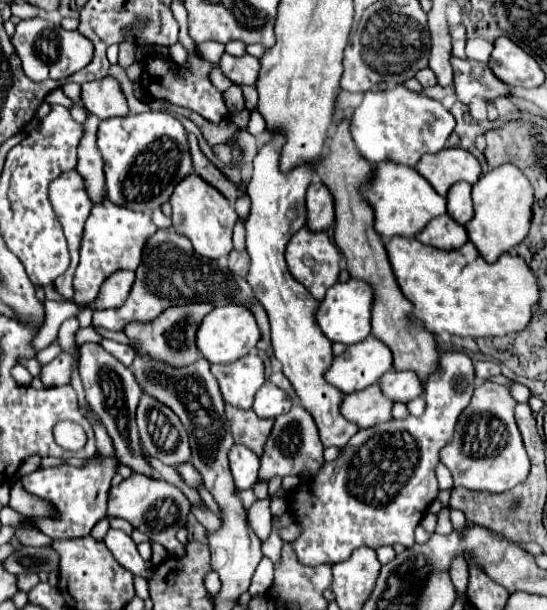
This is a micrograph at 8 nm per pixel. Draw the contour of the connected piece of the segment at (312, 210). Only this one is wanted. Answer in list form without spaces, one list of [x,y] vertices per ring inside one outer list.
[[[315,175],[309,189],[307,189],[307,223],[305,227],[313,233],[325,231],[333,225],[335,213],[333,213],[333,197],[329,189],[321,183],[321,179]]]

